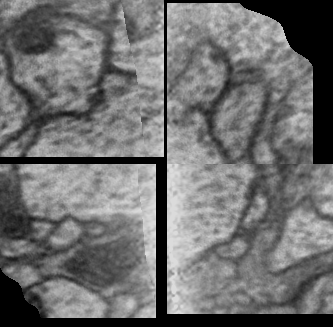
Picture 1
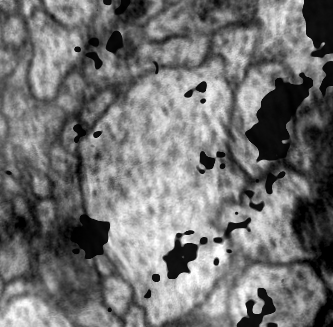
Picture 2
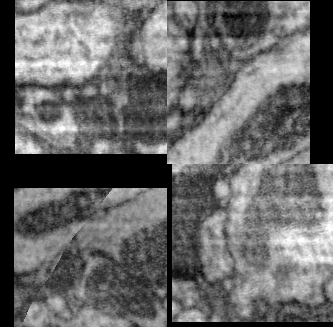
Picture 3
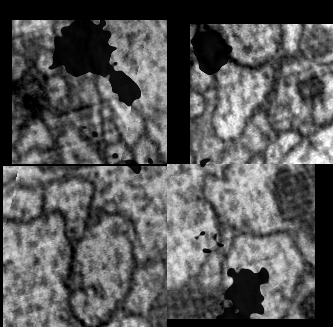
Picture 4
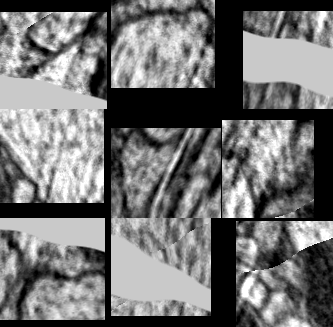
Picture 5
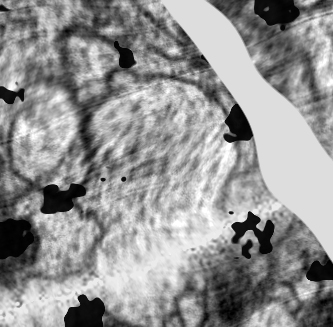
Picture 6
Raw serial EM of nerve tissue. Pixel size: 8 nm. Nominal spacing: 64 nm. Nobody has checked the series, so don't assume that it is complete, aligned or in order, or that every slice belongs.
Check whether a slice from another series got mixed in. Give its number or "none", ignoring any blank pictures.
3

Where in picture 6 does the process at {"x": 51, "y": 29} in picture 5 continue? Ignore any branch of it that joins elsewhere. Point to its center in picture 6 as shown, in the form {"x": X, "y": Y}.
{"x": 44, "y": 158}

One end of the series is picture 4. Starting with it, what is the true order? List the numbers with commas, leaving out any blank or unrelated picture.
4, 2, 6, 5, 1

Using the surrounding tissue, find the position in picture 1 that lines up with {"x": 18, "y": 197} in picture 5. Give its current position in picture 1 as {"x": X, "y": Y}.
{"x": 69, "y": 239}

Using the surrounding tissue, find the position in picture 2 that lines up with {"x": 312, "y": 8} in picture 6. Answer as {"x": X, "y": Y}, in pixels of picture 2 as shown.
{"x": 65, "y": 30}

